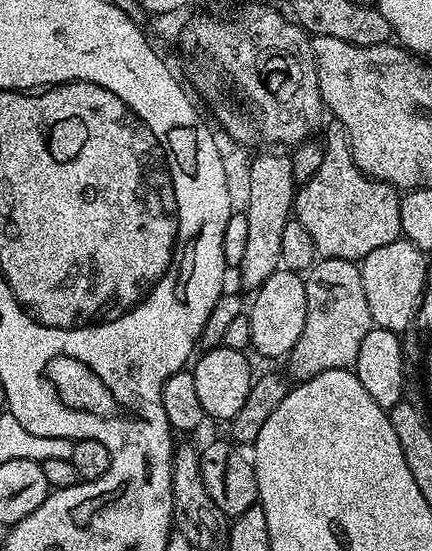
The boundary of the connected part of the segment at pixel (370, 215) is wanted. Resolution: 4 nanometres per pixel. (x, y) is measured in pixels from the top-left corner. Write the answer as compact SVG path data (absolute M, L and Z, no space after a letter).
M334 119L329 125L330 122L324 129L326 141L320 171L297 190L296 220L312 235L312 243L316 243L322 257L358 263L372 255L376 247L402 237L400 193L393 185L364 175L352 159L342 124Z

